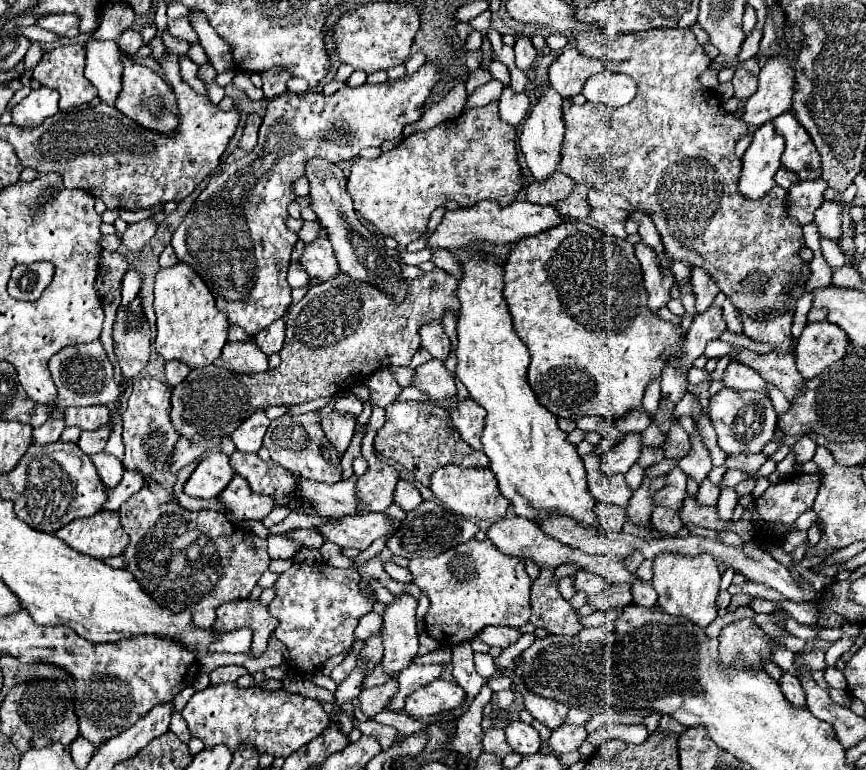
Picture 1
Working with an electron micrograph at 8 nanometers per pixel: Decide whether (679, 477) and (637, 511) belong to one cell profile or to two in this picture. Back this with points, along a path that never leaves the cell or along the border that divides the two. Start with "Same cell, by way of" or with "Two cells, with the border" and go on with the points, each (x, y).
Two cells, with the border (655, 505), (653, 503), (653, 495), (658, 490), (661, 490), (664, 486), (666, 486), (666, 475)

